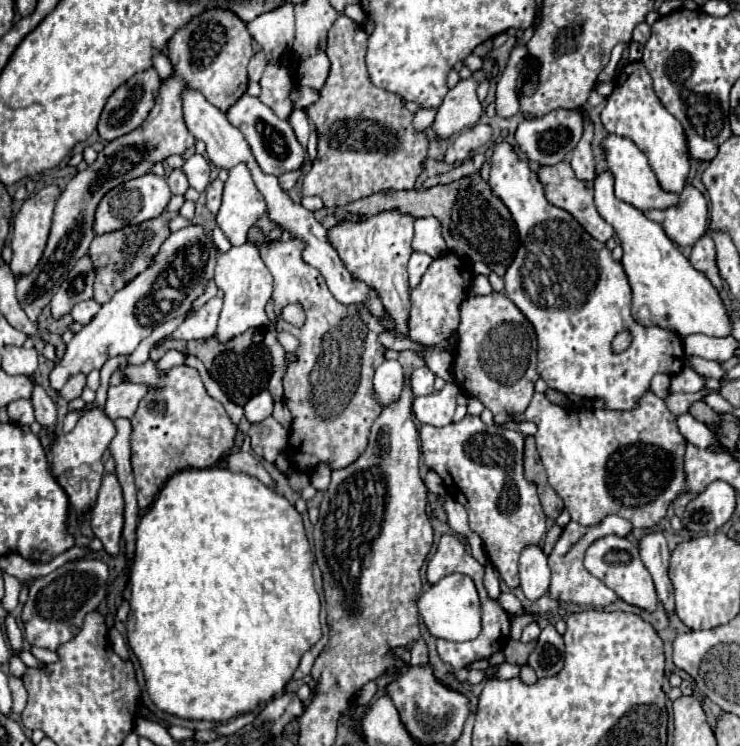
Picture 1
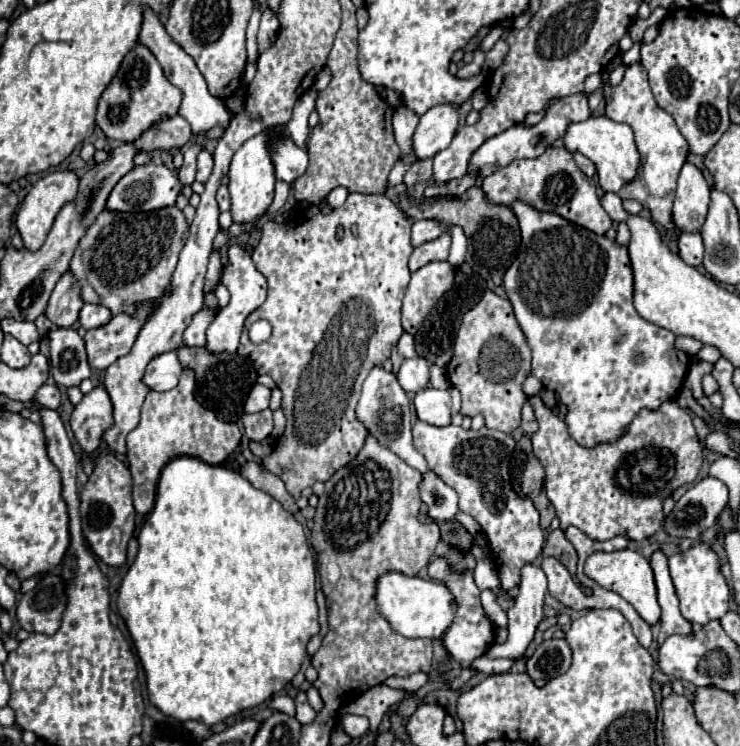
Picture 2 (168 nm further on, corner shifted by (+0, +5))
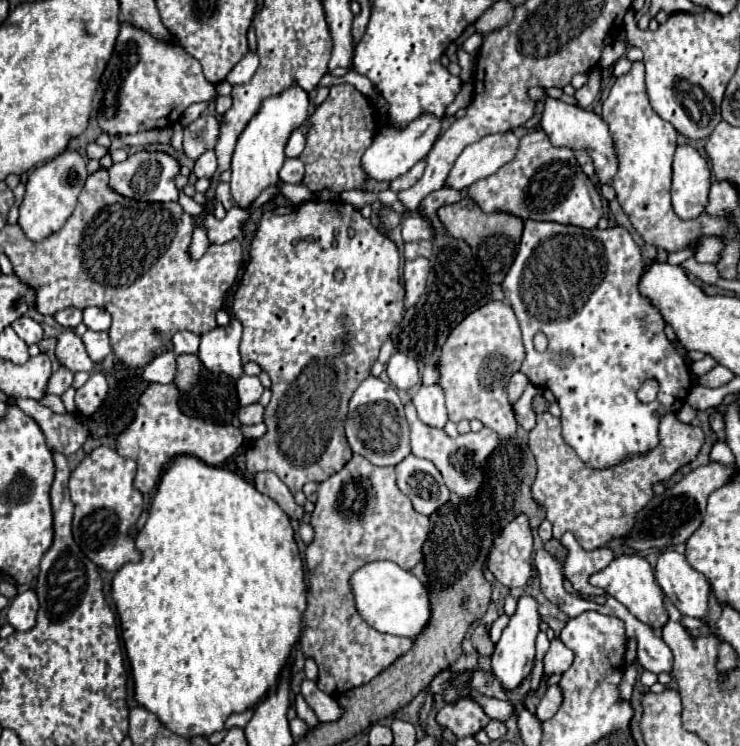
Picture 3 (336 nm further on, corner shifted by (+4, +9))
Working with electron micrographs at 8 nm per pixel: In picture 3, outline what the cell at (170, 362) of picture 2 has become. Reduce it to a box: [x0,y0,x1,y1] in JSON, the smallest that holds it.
[143,352,177,384]

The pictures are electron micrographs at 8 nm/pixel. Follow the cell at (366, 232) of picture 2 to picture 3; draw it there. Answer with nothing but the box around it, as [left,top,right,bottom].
[231,200,429,494]

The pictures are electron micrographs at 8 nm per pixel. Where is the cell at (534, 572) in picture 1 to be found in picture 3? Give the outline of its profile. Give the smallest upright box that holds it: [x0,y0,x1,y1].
[491,596,539,692]

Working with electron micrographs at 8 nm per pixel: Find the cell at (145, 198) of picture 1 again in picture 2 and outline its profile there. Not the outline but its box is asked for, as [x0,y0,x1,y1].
[107,164,181,212]

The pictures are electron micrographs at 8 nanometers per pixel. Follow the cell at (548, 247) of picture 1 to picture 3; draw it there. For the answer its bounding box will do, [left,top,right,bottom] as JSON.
[501,220,691,470]

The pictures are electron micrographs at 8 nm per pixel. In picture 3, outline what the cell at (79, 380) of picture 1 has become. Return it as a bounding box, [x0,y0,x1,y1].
[57,330,95,372]

